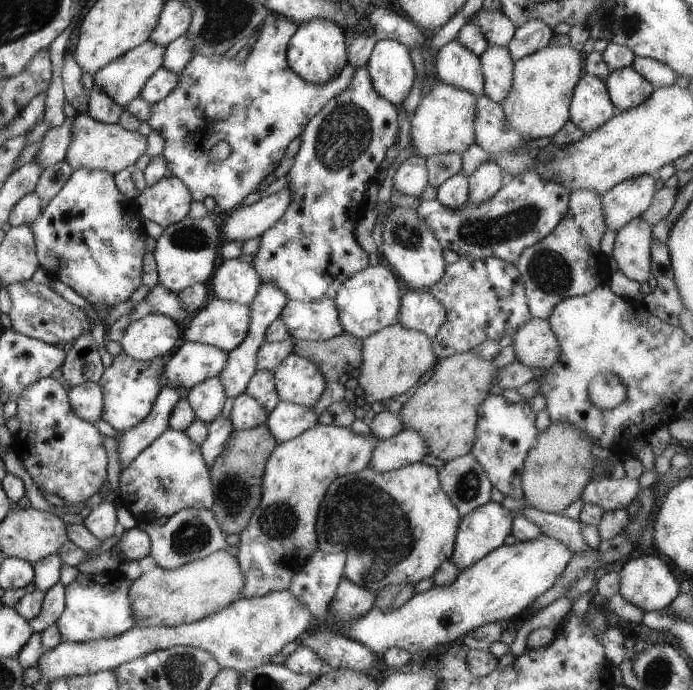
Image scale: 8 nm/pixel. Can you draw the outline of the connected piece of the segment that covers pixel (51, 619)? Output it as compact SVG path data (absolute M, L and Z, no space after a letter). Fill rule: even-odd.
M59 581L44 591L44 600L42 602L42 610L40 610L36 618L32 618L30 628L33 633L42 633L45 628L54 624L62 612L64 612L64 604L66 602L66 589Z

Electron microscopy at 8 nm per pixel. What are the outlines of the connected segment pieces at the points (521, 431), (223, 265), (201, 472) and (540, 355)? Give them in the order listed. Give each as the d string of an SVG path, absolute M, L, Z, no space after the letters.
M487 396L486 400L478 406L476 440L470 452L482 464L494 487L504 496L518 499L524 497L522 486L524 460L530 448L536 446L536 438L538 438L536 413L528 402L521 401L513 404L503 396Z
M238 259L219 261L212 278L214 298L249 304L260 288L260 274L252 263Z
M167 428L121 471L119 488L120 505L129 510L141 526L154 523L162 516L170 518L185 508L212 510L214 504L209 466L200 445L194 444L186 432L173 428Z
M532 317L512 335L516 359L528 368L550 368L560 358L558 338L548 320Z

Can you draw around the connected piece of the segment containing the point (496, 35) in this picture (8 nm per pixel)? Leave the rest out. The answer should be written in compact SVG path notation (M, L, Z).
M478 10L468 22L476 22L490 45L507 46L517 29L512 20L499 10Z

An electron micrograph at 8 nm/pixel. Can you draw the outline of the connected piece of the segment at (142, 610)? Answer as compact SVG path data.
M220 549L172 570L154 566L150 572L142 573L140 578L131 583L128 596L132 602L132 616L136 627L171 627L220 612L241 596L242 586L244 574L238 560Z

